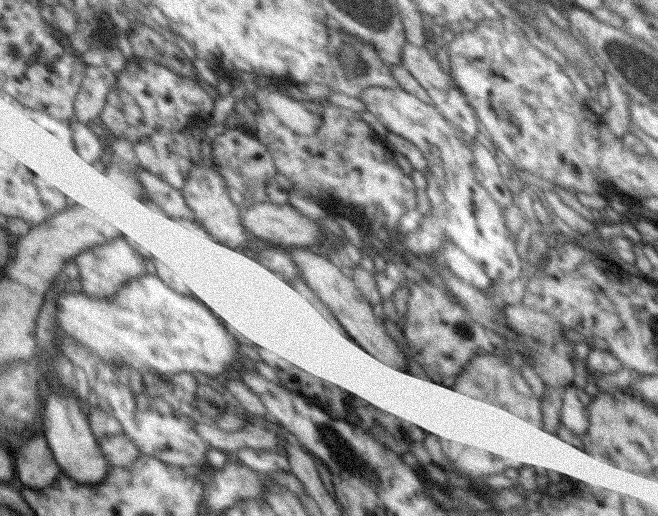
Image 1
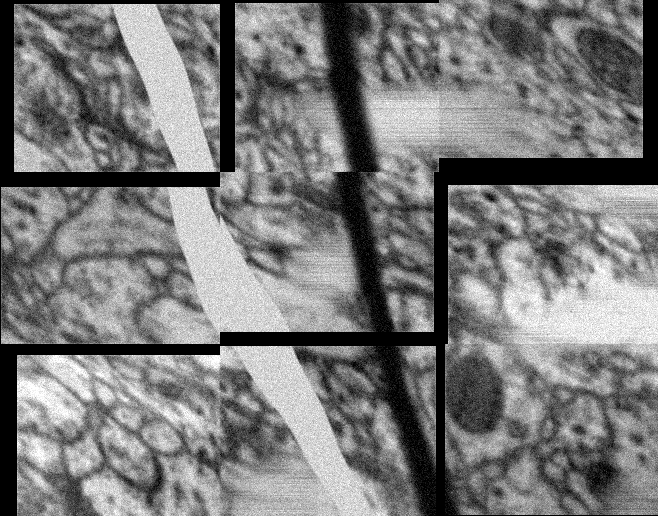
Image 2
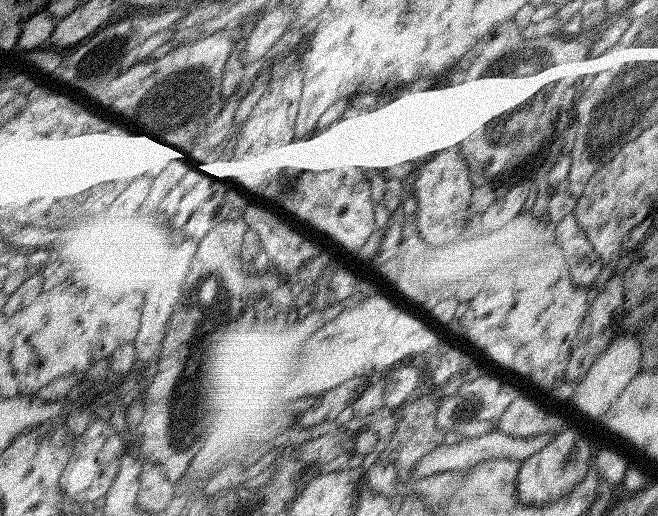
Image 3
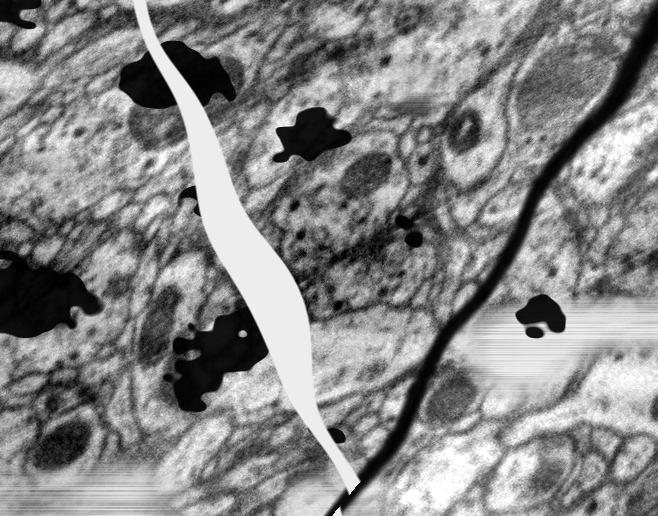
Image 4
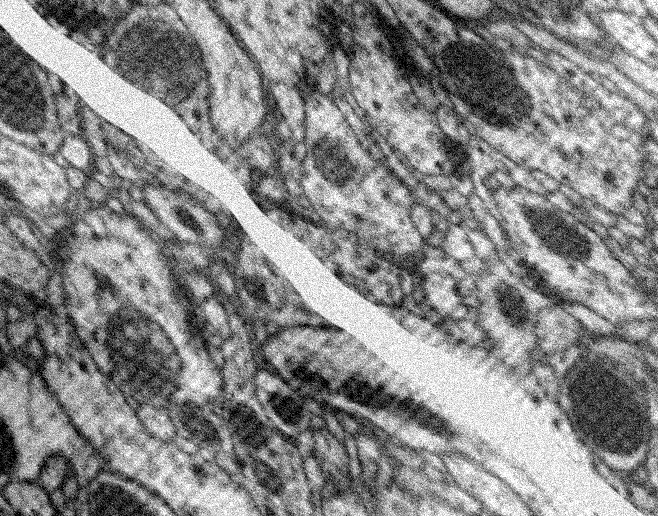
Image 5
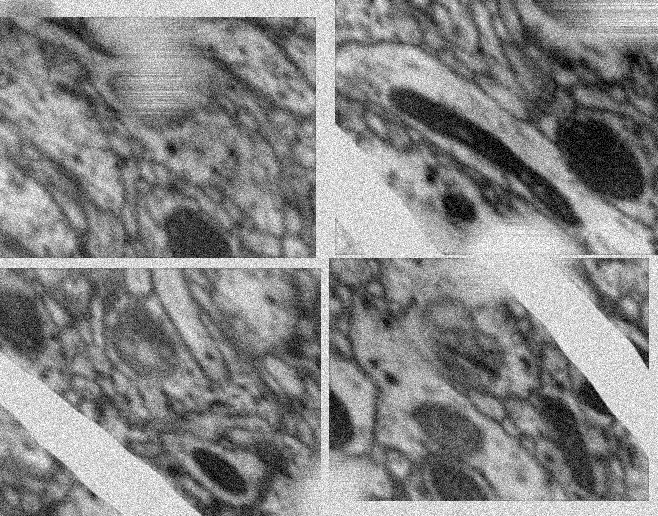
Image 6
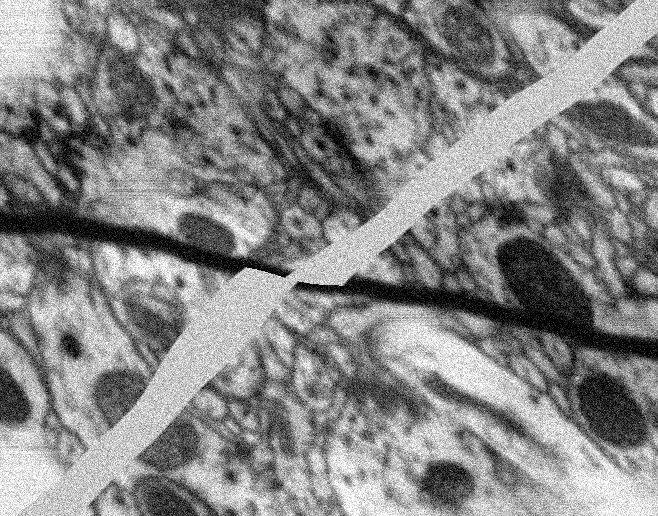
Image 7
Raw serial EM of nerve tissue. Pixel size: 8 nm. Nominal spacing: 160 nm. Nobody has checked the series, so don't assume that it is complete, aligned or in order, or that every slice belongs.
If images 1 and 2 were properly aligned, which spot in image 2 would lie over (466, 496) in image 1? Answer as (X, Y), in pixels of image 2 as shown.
(462, 473)

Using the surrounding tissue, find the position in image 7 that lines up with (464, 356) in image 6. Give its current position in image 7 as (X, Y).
(150, 317)

